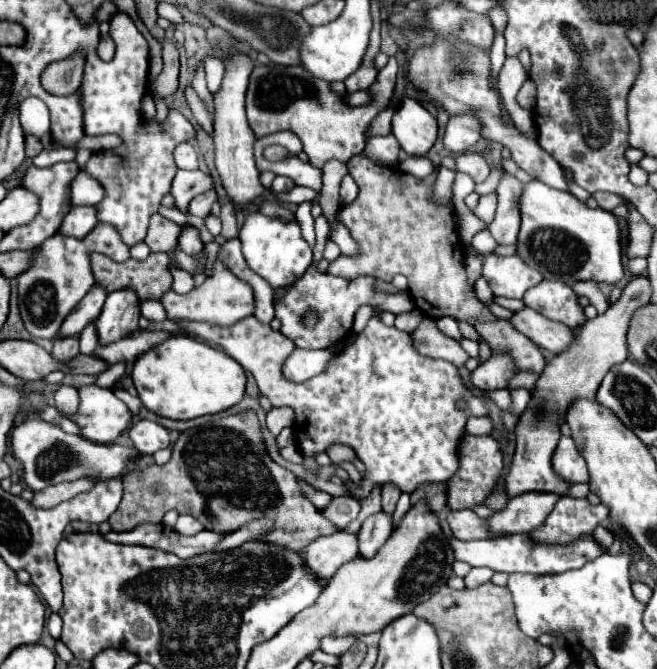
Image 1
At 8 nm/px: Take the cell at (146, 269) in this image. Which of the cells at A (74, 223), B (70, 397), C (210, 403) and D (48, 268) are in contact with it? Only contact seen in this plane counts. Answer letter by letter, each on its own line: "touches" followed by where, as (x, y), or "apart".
A: apart
B: apart
C: apart
D: touches (107, 256)

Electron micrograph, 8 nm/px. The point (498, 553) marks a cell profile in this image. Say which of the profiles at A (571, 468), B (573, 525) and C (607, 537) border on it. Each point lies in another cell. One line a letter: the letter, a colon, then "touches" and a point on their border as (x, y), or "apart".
A: apart
B: touches (555, 544)
C: touches (598, 543)

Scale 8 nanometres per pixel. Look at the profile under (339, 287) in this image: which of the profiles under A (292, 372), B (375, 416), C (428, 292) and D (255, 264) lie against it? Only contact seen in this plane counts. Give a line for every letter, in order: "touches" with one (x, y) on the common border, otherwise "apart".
A: touches (312, 349)
B: touches (288, 337)
C: touches (351, 278)
D: touches (301, 276)

